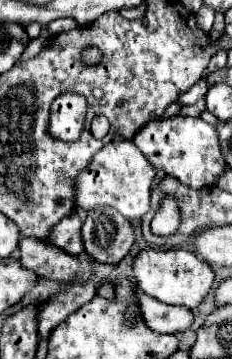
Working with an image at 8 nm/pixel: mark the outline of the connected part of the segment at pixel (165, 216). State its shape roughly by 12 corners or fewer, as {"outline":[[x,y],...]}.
{"outline":[[172,195],[160,203],[152,219],[156,235],[172,235],[180,225],[178,201]]}

